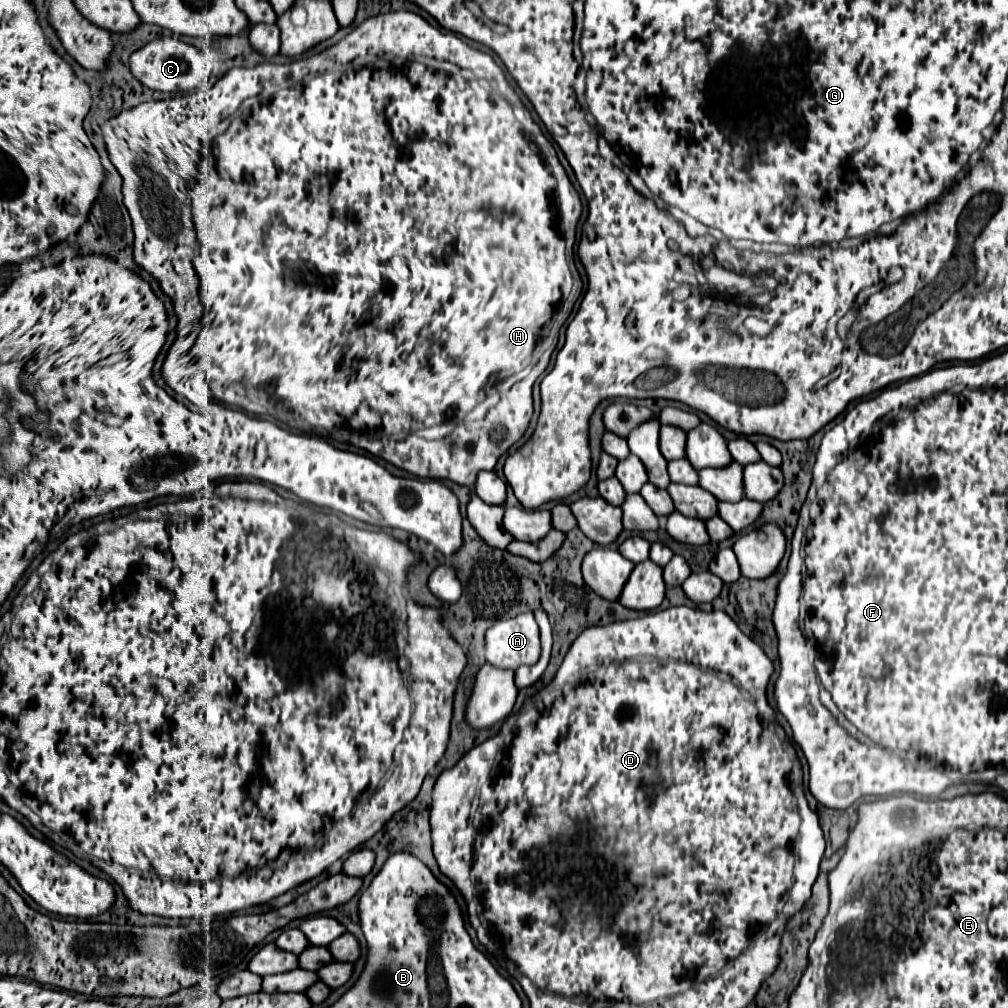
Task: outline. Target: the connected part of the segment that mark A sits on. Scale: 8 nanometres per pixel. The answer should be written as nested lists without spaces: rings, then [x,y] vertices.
[[[522,612],[514,618],[496,620],[484,634],[486,662],[506,670],[518,670],[526,664],[536,664],[540,658],[538,624],[532,612]]]

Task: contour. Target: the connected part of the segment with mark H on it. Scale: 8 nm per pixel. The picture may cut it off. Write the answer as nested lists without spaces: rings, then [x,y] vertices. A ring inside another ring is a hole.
[[[386,12],[366,18],[340,42],[310,58],[288,64],[262,62],[250,68],[230,68],[210,90],[194,90],[162,102],[142,102],[102,124],[102,136],[112,164],[124,178],[124,206],[130,212],[134,228],[134,260],[160,282],[164,294],[172,298],[178,316],[178,336],[162,366],[162,376],[176,394],[186,394],[186,400],[196,406],[218,400],[230,409],[270,414],[280,422],[288,422],[288,426],[290,420],[294,424],[300,420],[310,424],[318,434],[362,448],[414,476],[446,478],[462,486],[474,484],[480,470],[494,470],[498,458],[524,434],[534,412],[532,384],[546,370],[557,343],[555,341],[554,347],[539,353],[542,328],[550,322],[554,310],[570,296],[572,274],[564,252],[564,238],[558,232],[552,170],[538,146],[522,134],[522,124],[510,114],[512,104],[508,98],[512,88],[502,70],[490,54],[472,48],[463,40],[455,33],[444,33],[430,26],[414,12]],[[444,62],[470,68],[476,78],[466,80],[462,74],[446,70]],[[478,80],[486,80],[490,88],[484,88]],[[224,122],[228,126],[220,130]],[[186,172],[192,182],[188,198],[200,242],[194,270],[186,266],[186,234],[190,234],[190,230],[186,230]]]

